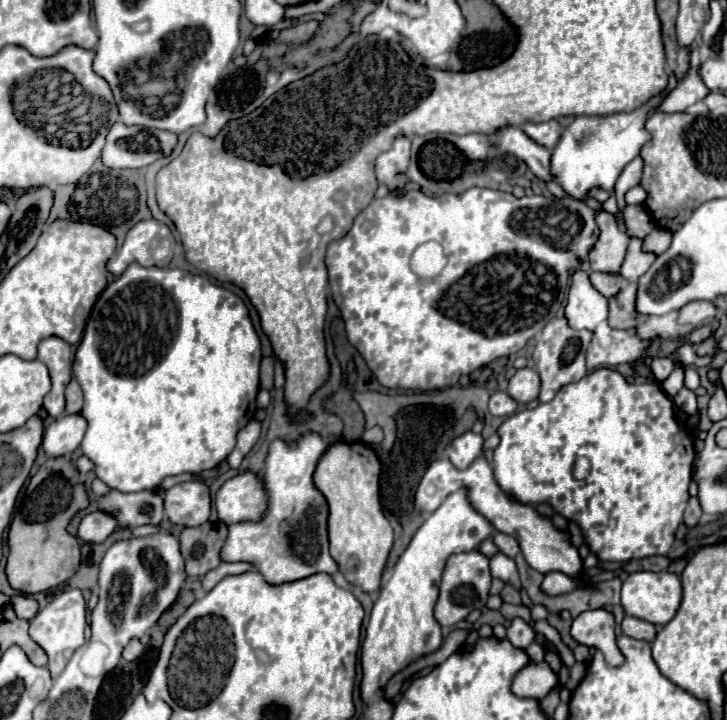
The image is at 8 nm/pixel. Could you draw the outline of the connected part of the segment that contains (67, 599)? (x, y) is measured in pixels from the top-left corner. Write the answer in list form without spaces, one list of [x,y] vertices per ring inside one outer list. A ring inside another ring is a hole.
[[[68,590],[58,594],[30,620],[30,638],[48,654],[48,670],[52,678],[64,670],[64,664],[68,664],[72,652],[84,644],[84,628],[86,628],[86,602],[80,590]]]

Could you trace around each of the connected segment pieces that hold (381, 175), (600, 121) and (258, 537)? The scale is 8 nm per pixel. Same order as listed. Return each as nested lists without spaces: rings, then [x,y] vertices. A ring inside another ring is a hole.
[[[398,136],[388,152],[382,152],[376,160],[376,178],[388,188],[398,186],[398,176],[408,170],[410,160],[410,140]]]
[[[669,74],[668,84],[664,92],[649,99],[644,106],[634,112],[608,114],[608,116],[576,116],[574,122],[564,128],[558,146],[552,150],[552,174],[556,182],[578,200],[588,198],[588,190],[600,186],[608,192],[614,190],[614,182],[620,176],[622,168],[640,154],[642,144],[650,140],[644,120],[648,118],[648,110],[656,106],[663,94],[670,93],[678,84],[674,74]]]
[[[316,434],[304,436],[296,446],[282,440],[270,444],[266,468],[262,472],[268,492],[268,512],[260,522],[238,522],[228,526],[228,540],[224,544],[224,562],[250,562],[264,576],[268,584],[280,586],[296,582],[318,572],[334,576],[338,572],[336,560],[328,552],[326,518],[328,504],[312,484],[312,472],[320,460],[324,448],[338,438],[322,440]],[[292,518],[294,530],[290,538],[282,536],[282,520]]]

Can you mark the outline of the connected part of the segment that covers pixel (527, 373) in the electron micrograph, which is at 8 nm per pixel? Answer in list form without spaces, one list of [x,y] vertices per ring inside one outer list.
[[[532,368],[516,370],[516,374],[508,382],[508,394],[518,404],[528,404],[528,402],[536,400],[538,392],[540,392],[540,376]]]

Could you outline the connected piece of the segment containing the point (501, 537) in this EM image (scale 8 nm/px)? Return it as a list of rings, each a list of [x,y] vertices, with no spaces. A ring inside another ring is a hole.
[[[496,532],[496,534],[494,534],[494,542],[496,542],[496,546],[500,548],[500,552],[506,554],[506,556],[510,556],[510,558],[514,558],[514,556],[520,552],[518,540],[512,538],[512,536],[508,536],[508,534],[504,534],[504,532]]]

